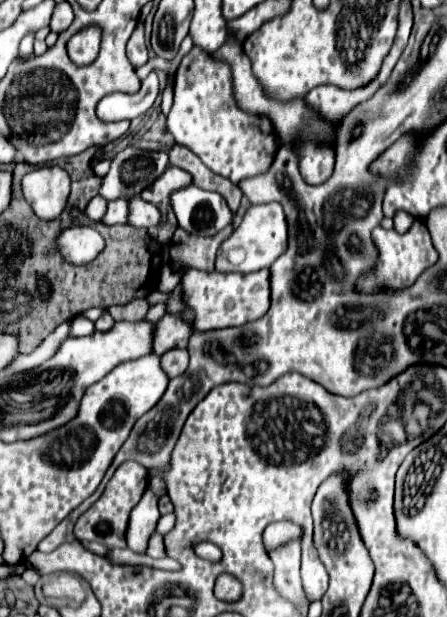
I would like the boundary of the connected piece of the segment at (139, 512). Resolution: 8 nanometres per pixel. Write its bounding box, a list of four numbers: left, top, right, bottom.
[127,490,159,554]

